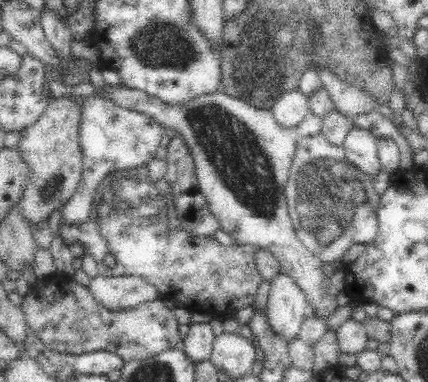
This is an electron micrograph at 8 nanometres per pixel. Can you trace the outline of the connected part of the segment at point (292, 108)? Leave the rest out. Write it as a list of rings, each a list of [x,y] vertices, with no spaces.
[[[299,89],[277,94],[269,108],[277,123],[287,128],[299,125],[310,113],[308,98]]]

